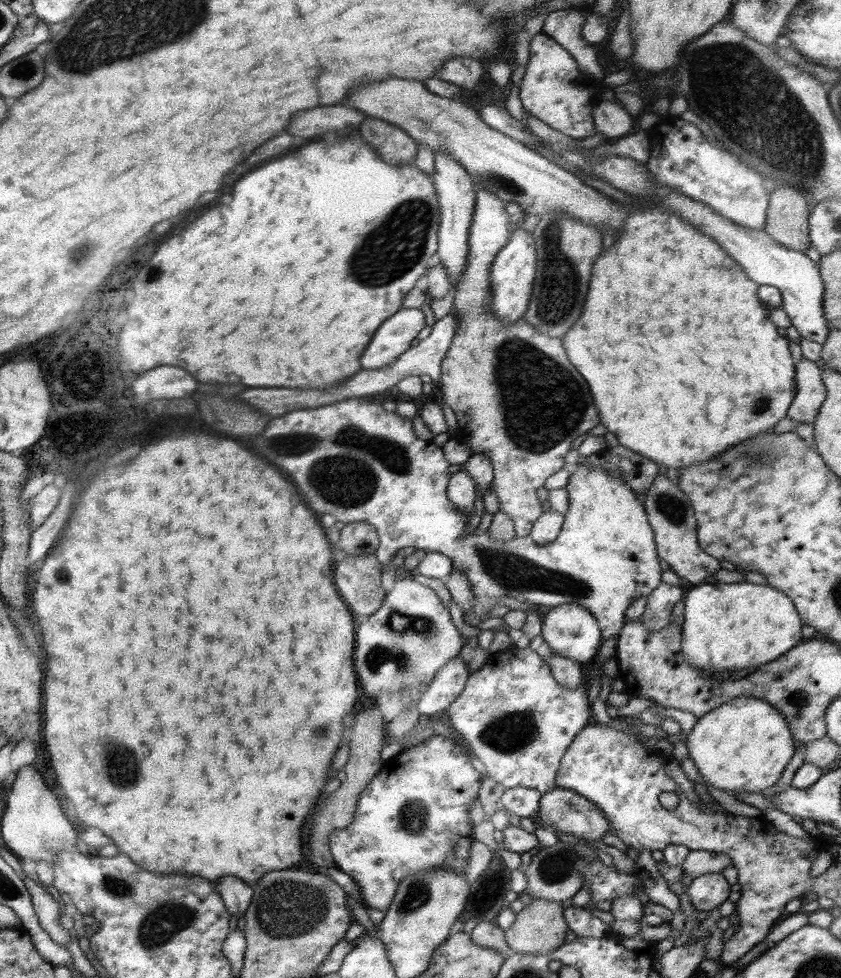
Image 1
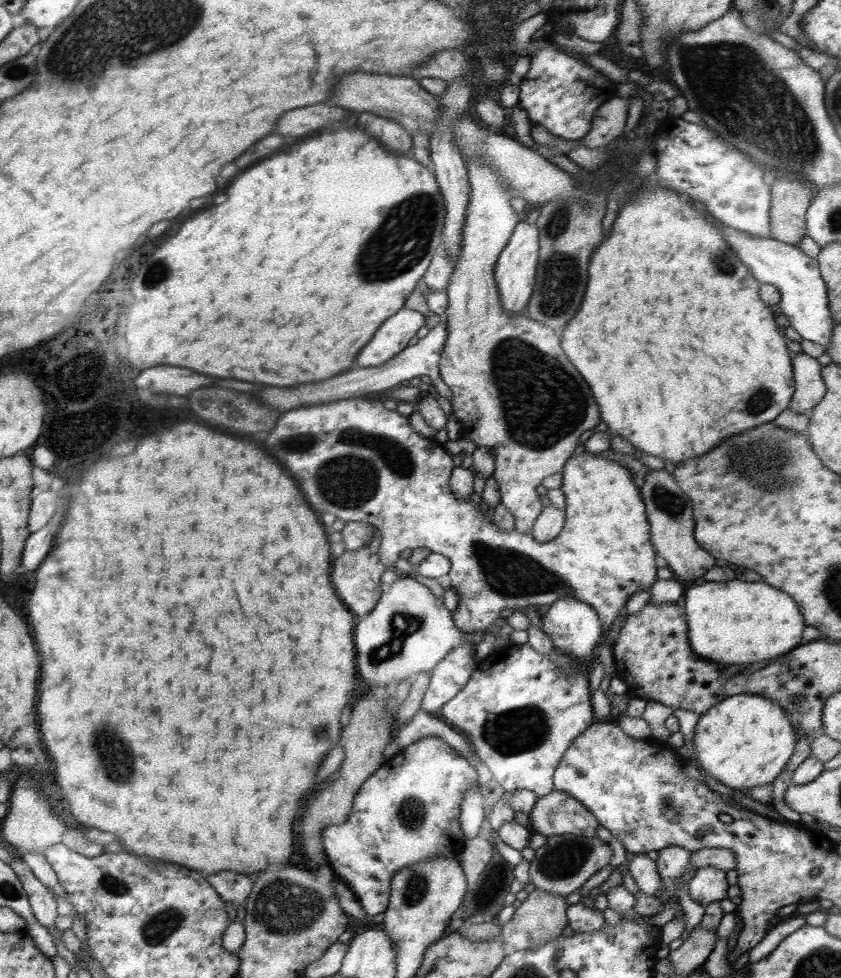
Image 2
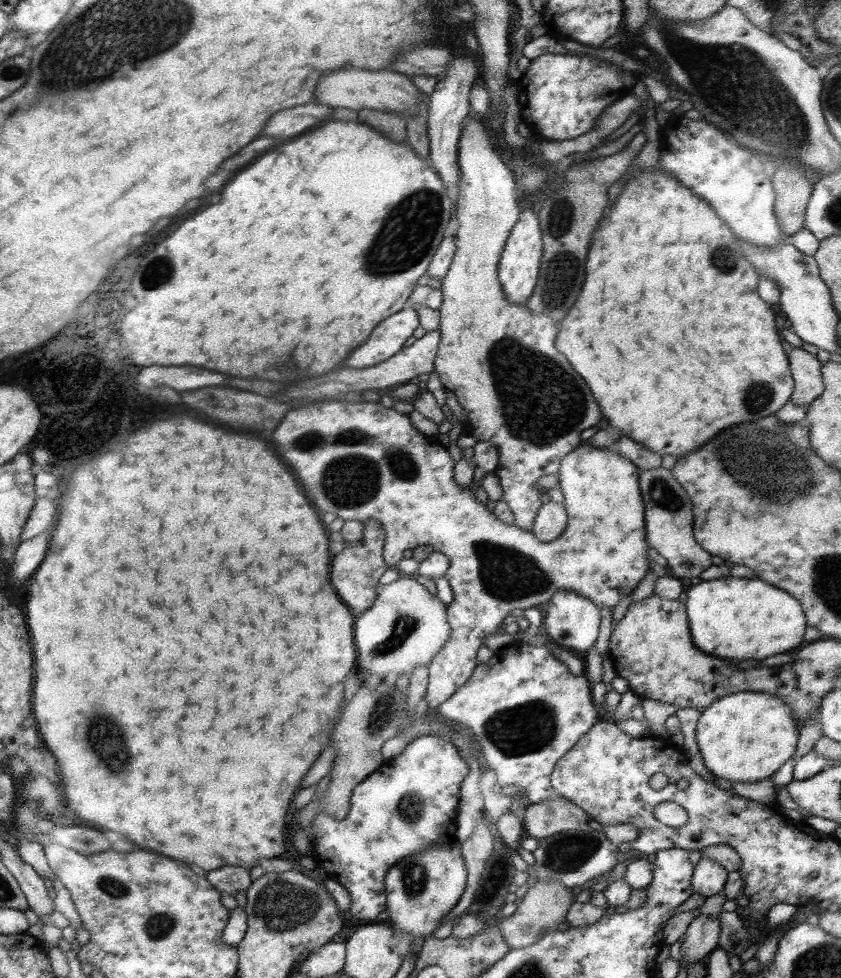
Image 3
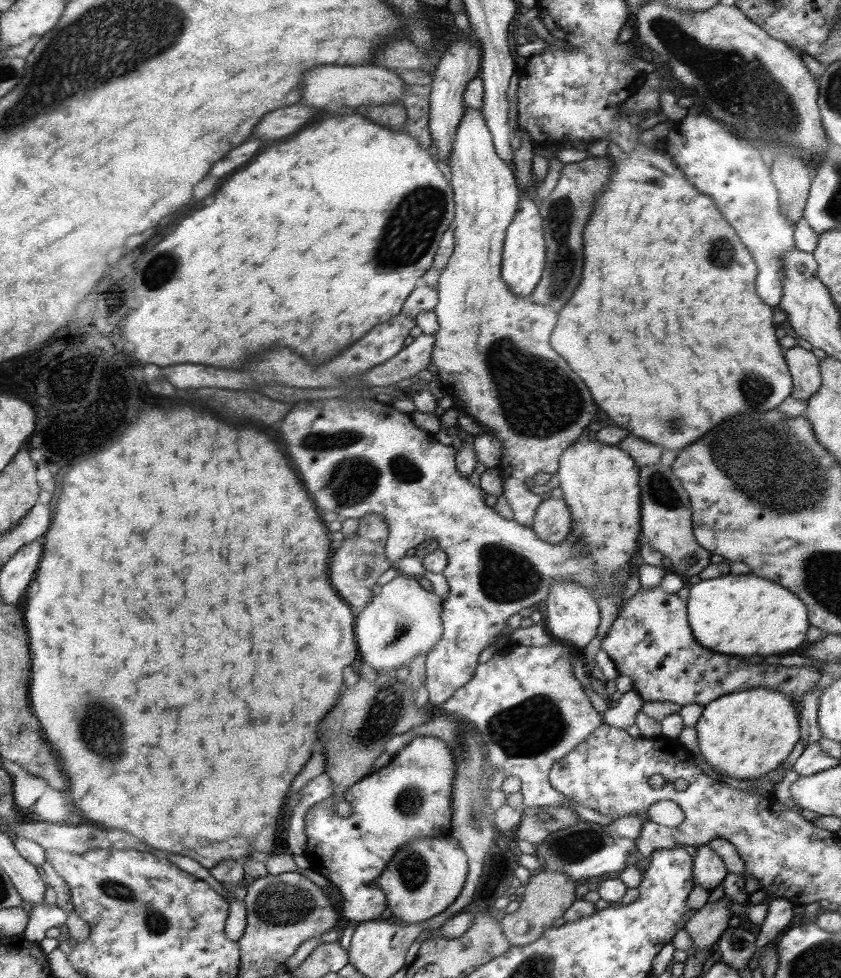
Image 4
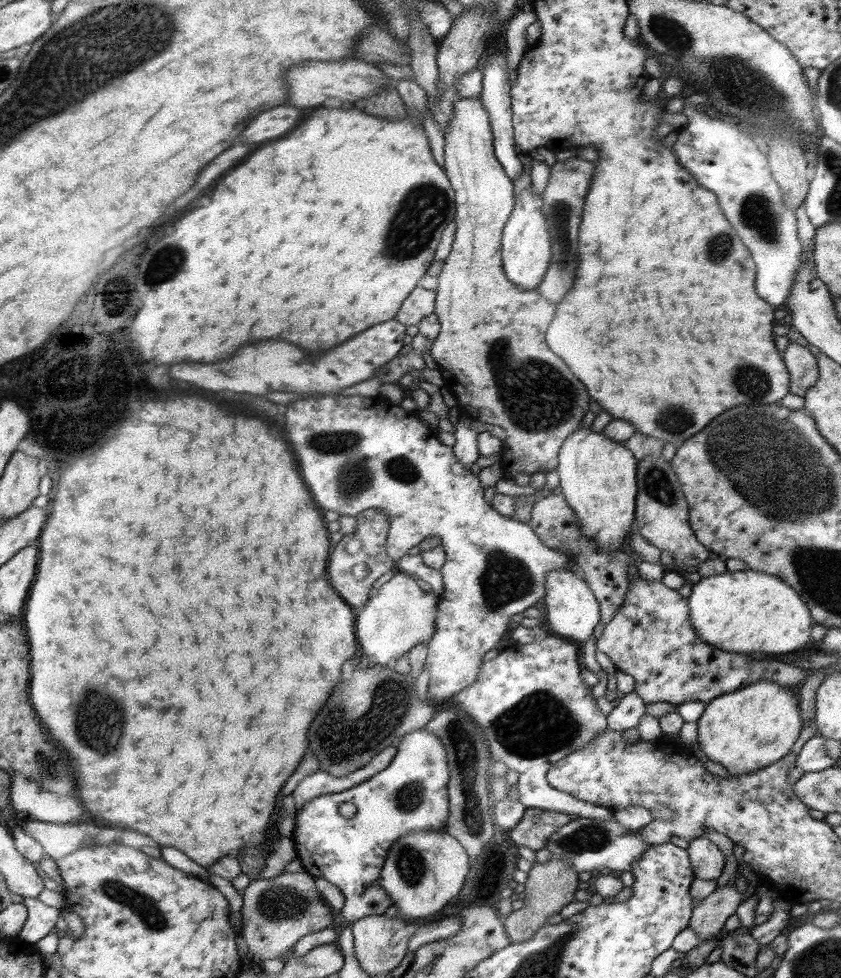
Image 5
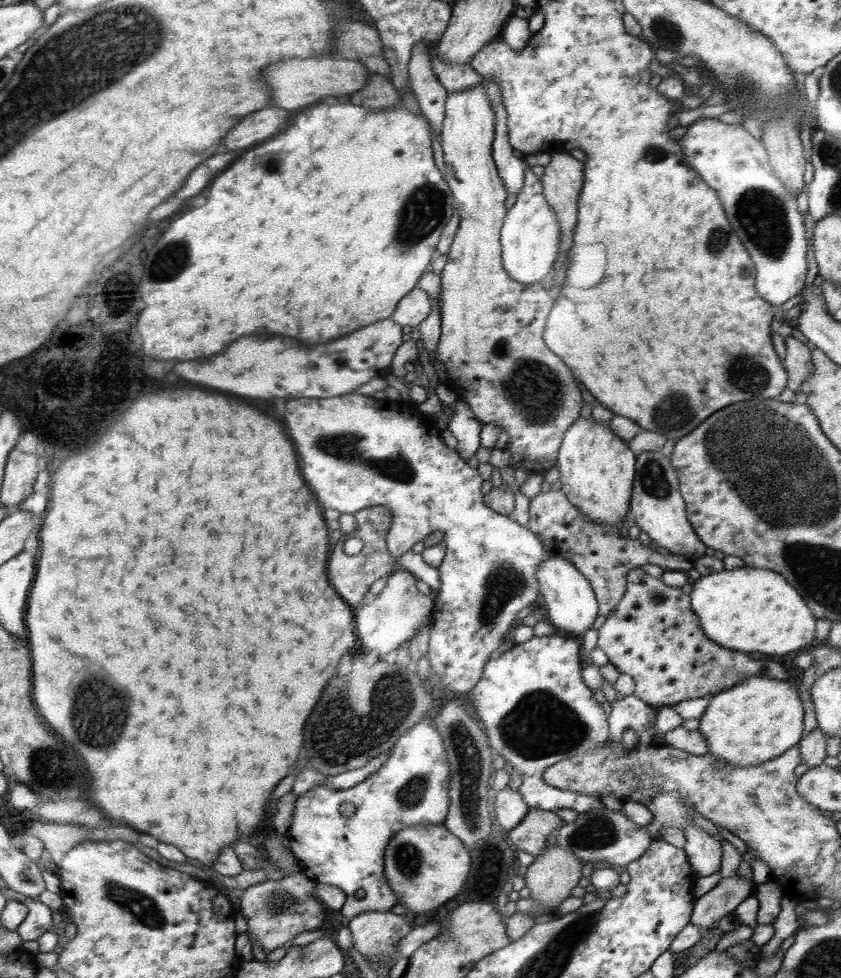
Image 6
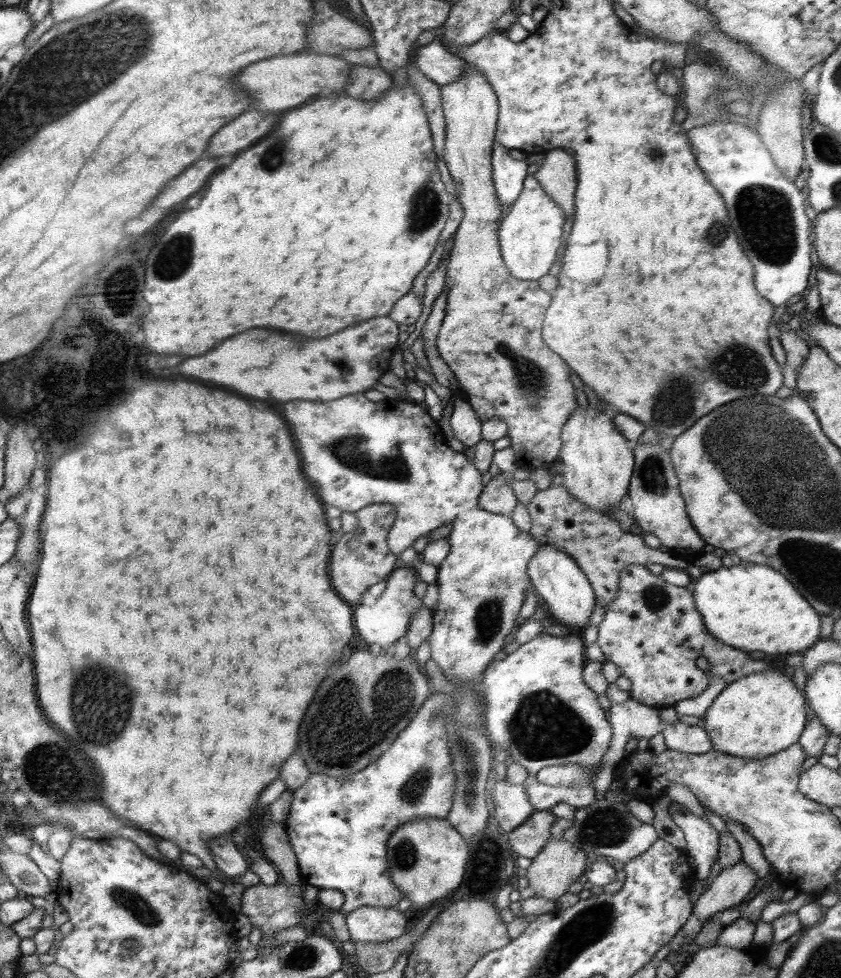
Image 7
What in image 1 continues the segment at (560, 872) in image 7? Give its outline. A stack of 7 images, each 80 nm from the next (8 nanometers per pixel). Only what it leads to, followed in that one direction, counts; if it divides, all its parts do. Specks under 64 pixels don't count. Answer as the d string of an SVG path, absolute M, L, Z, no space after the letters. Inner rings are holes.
M532 898L530 905L516 913L514 923L504 931L505 941L515 953L548 954L565 942L565 936L569 931L563 912L562 902Z

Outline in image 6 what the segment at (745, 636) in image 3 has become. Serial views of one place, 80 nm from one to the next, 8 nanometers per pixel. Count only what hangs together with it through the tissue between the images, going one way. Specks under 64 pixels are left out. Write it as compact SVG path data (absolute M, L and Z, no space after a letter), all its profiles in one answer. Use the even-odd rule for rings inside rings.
M744 566L744 568L724 569L710 575L702 575L695 583L690 592L691 609L698 617L704 634L712 642L724 648L782 656L792 650L808 646L815 638L816 618L812 616L812 610L802 600L802 596L776 572Z

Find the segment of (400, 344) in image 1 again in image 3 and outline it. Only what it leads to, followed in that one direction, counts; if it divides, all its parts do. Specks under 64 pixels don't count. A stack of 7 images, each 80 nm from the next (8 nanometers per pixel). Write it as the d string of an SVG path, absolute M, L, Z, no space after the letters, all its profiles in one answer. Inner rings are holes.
M405 309L389 316L374 328L368 340L356 348L352 356L348 356L346 366L358 369L375 367L404 347L404 342L419 326L418 315L413 310Z

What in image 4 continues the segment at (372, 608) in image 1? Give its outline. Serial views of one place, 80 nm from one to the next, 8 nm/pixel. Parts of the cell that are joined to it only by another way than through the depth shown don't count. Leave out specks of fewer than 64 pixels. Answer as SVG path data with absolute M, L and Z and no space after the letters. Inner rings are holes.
M367 514L364 518L358 519L358 531L352 537L344 538L342 546L334 552L332 562L330 562L330 580L336 592L350 604L352 612L356 616L364 610L364 607L370 603L373 593L372 588L376 580L382 576L386 570L394 565L387 560L385 554L385 545L389 536L389 525L386 520L377 514ZM358 565L368 567L369 576L367 578L357 578L354 569Z

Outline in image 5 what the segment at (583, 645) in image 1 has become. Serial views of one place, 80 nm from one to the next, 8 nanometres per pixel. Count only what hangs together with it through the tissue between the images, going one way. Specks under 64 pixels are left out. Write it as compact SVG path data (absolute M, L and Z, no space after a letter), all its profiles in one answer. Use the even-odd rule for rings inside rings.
M553 570L546 575L544 583L544 604L546 604L546 628L552 628L554 634L563 637L566 640L571 640L579 645L582 645L590 638L595 630L598 629L600 622L600 605L596 601L595 595L588 587L586 580L580 572L572 570Z

